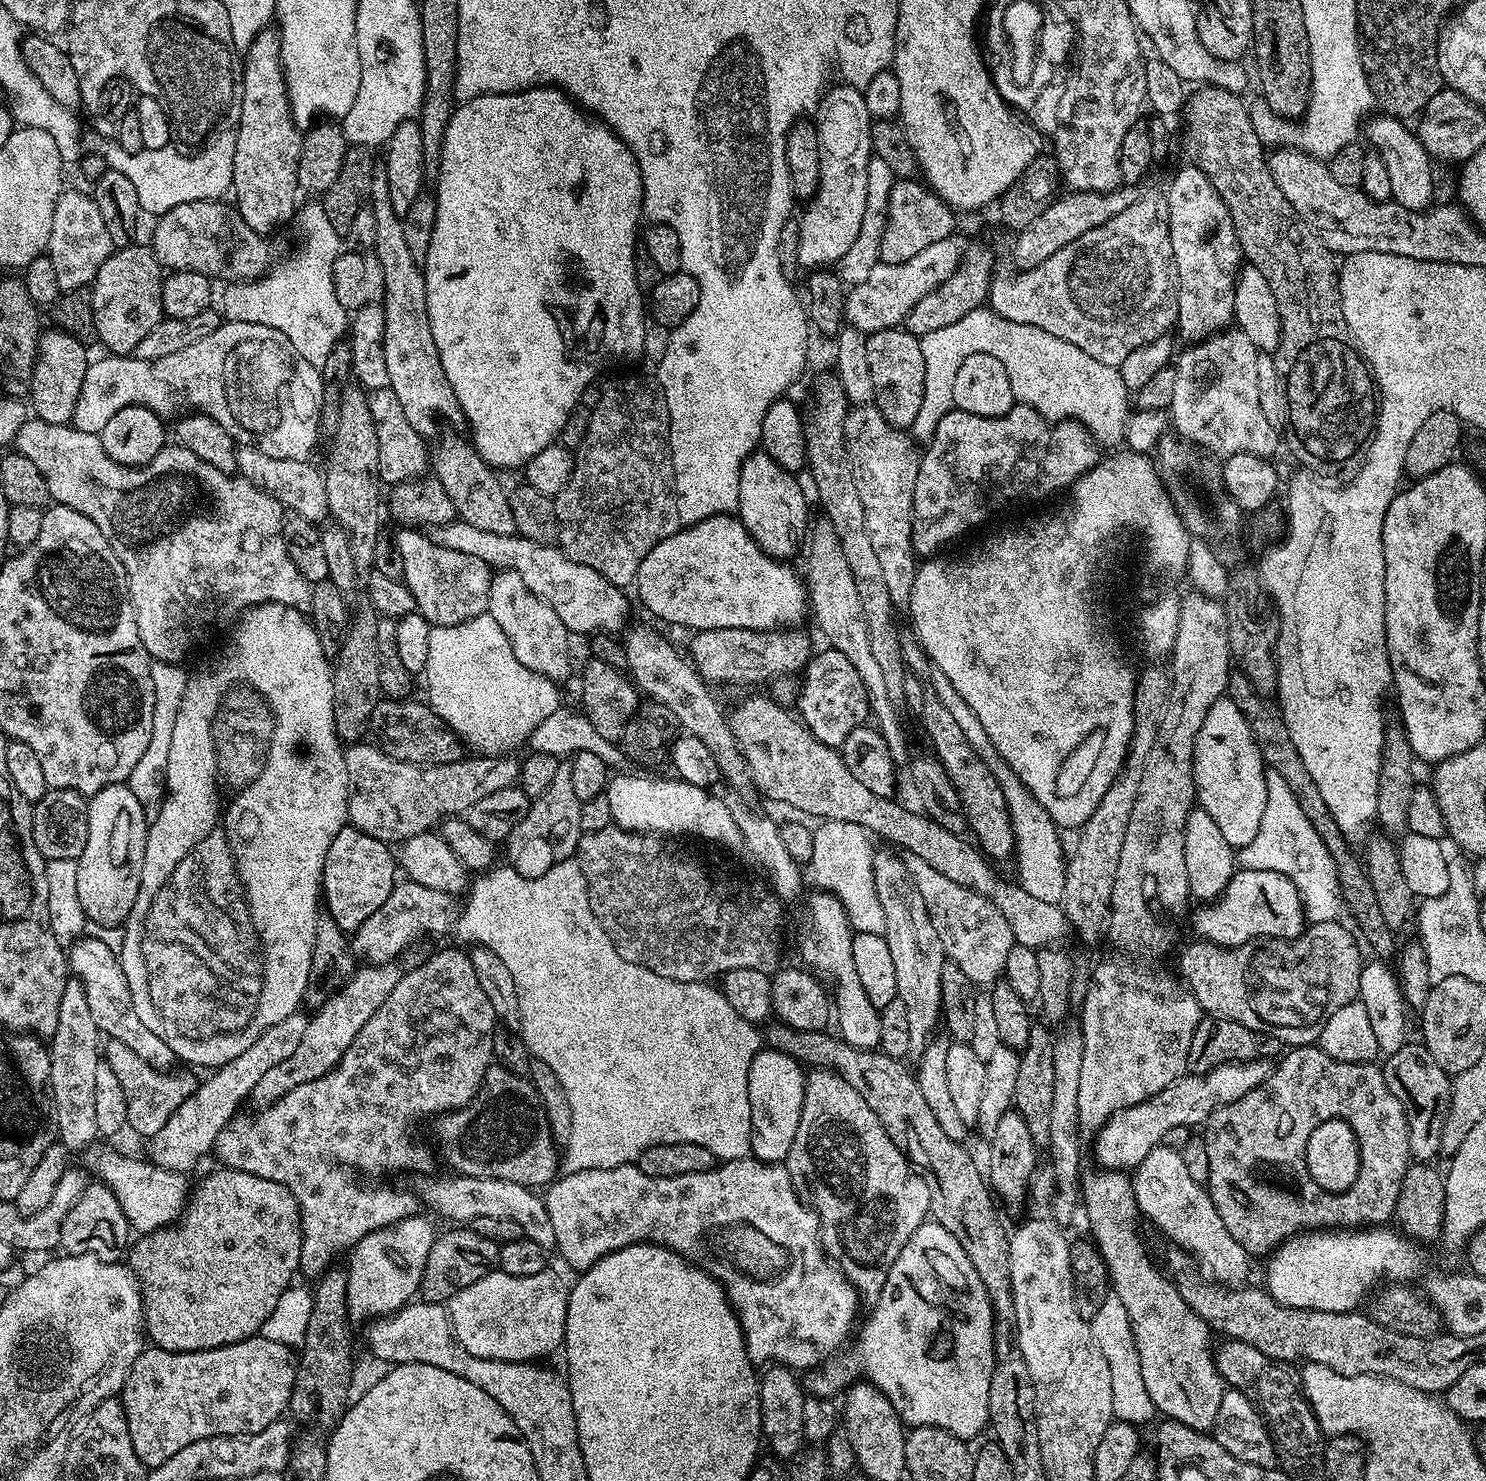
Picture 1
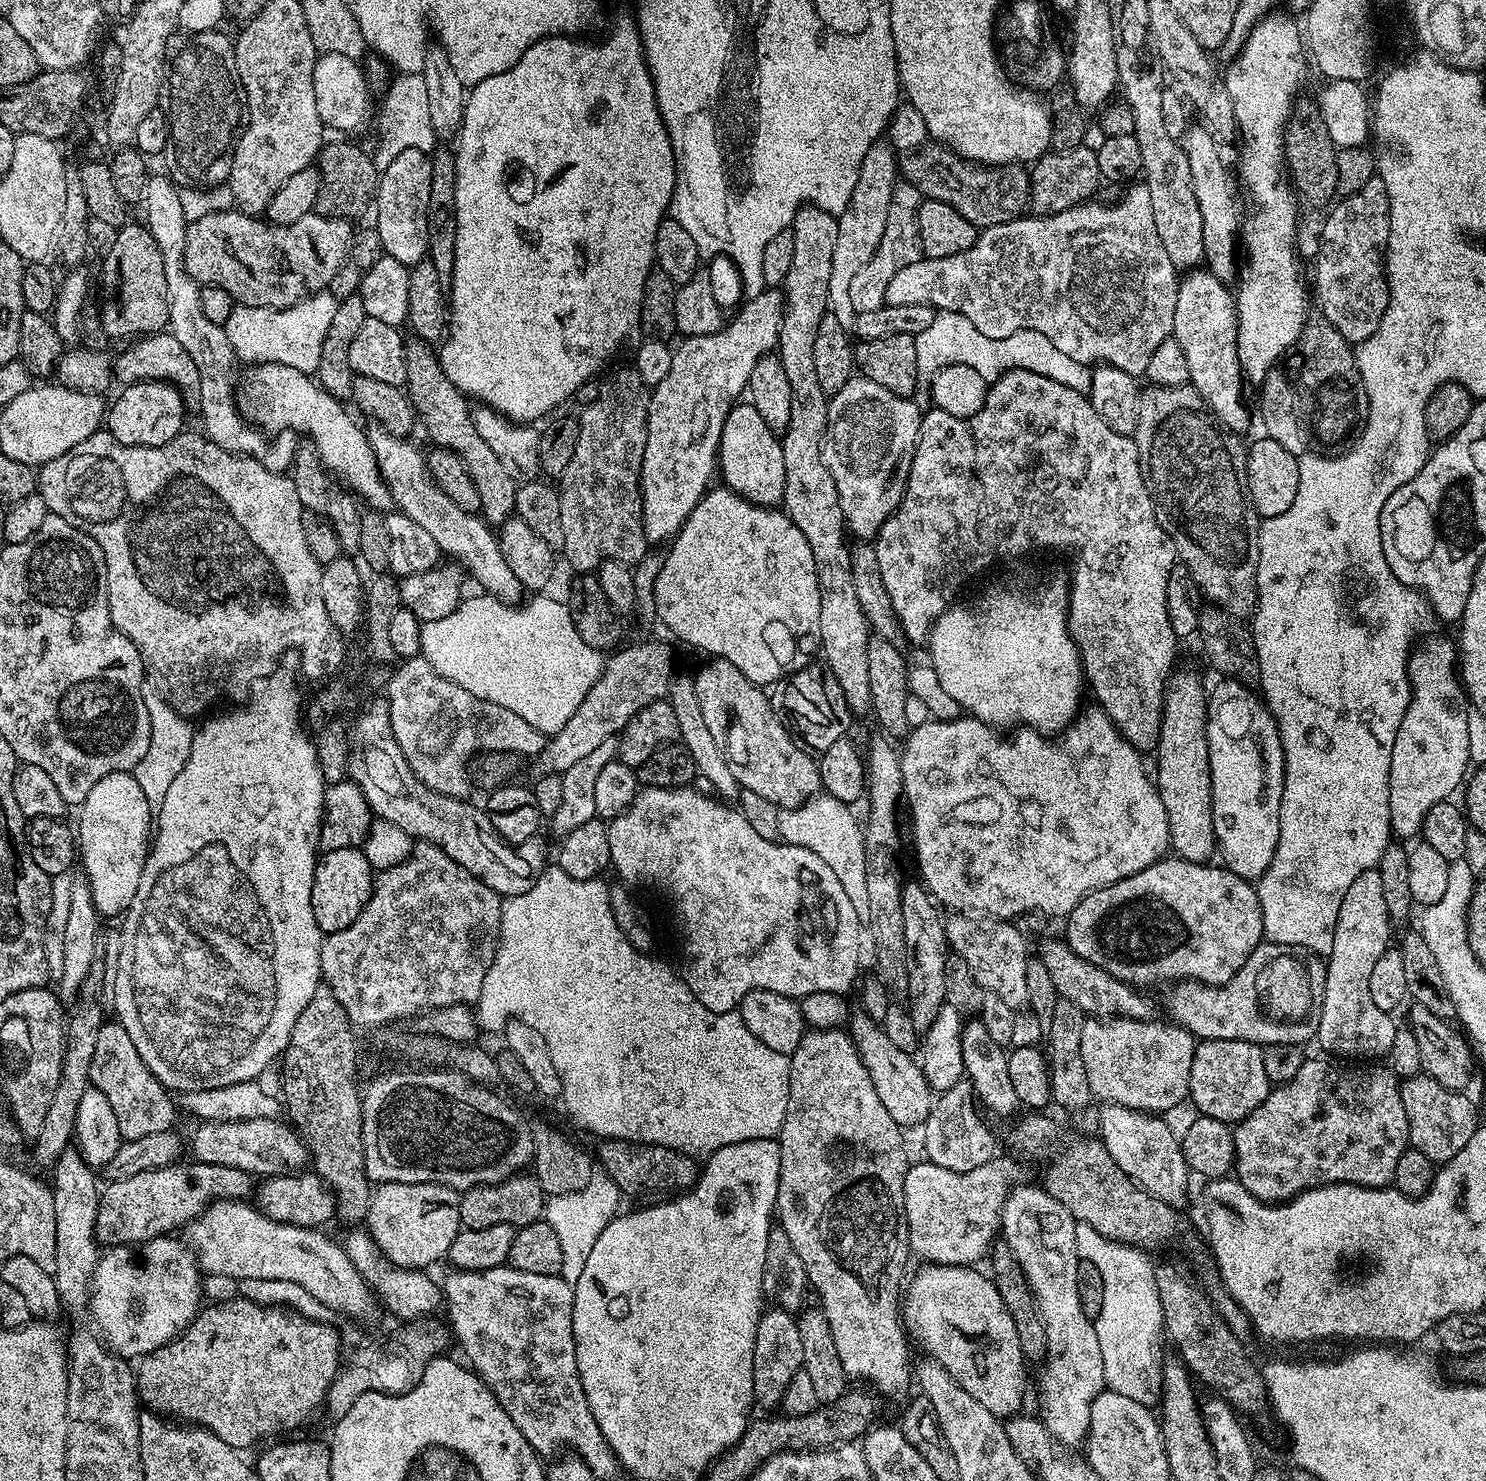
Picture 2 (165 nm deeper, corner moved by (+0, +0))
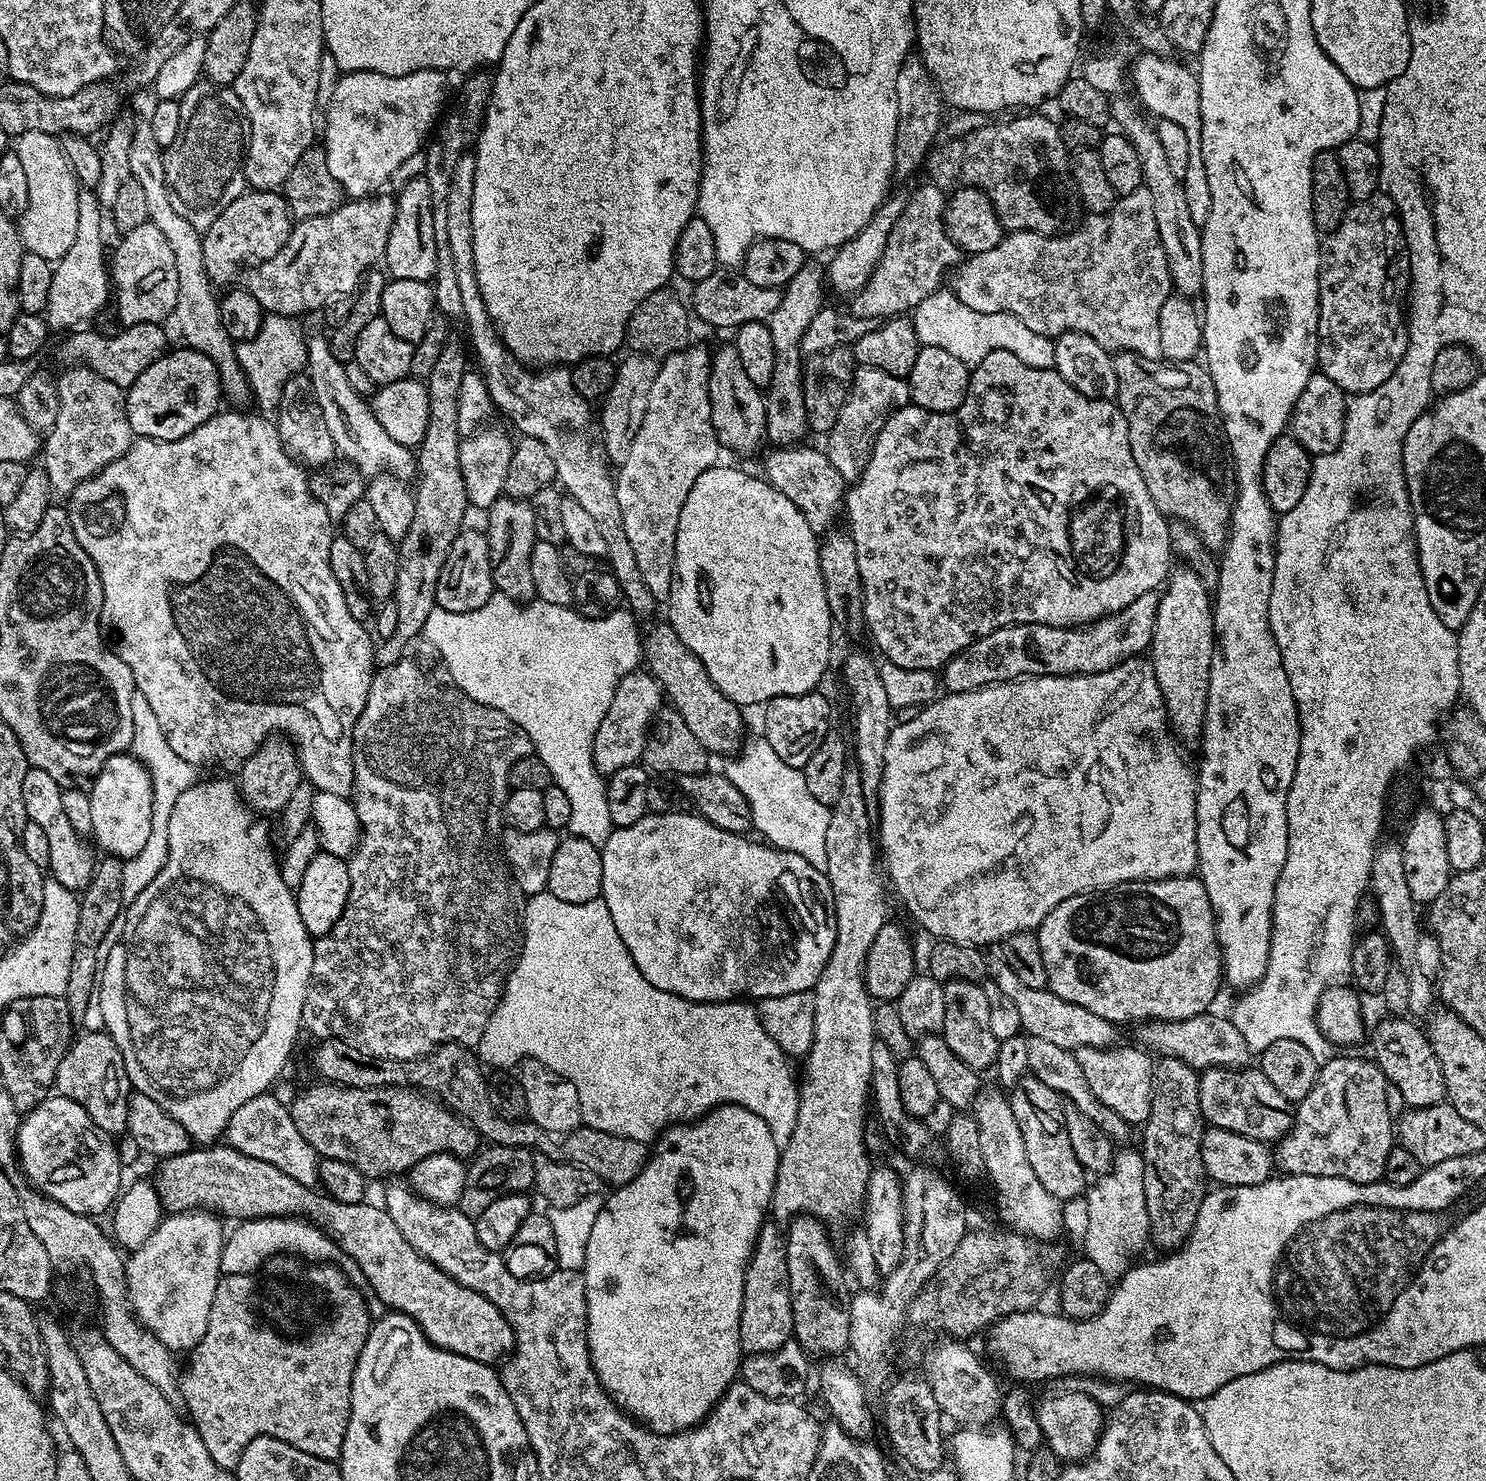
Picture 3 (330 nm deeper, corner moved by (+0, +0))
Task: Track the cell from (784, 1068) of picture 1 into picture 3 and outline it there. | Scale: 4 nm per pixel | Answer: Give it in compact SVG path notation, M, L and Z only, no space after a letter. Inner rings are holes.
M719 1104L713 1108L705 1116L701 1116L691 1122L681 1122L673 1124L671 1128L660 1133L654 1144L654 1151L649 1155L647 1164L644 1169L639 1172L628 1184L623 1184L621 1188L615 1189L611 1194L612 1197L607 1201L603 1201L598 1218L594 1218L594 1227L590 1229L590 1242L586 1242L586 1262L583 1266L584 1285L586 1286L586 1314L588 1315L588 1325L586 1326L586 1338L588 1339L588 1353L592 1359L592 1368L596 1371L596 1376L600 1380L607 1392L609 1398L616 1403L621 1412L628 1413L633 1420L640 1421L644 1427L649 1428L651 1432L658 1432L665 1436L671 1432L681 1432L687 1428L692 1428L695 1424L707 1418L716 1404L724 1397L730 1385L737 1379L740 1365L742 1363L742 1353L740 1350L740 1319L742 1318L742 1290L746 1282L746 1270L748 1263L752 1257L752 1251L756 1245L756 1239L760 1233L760 1227L766 1222L766 1213L769 1211L772 1202L772 1191L776 1185L776 1171L778 1170L778 1162L780 1161L781 1145L774 1142L774 1138L770 1134L770 1126L766 1126L766 1122L762 1122L762 1118L758 1118L758 1114L754 1114L750 1110L746 1110L737 1104Z

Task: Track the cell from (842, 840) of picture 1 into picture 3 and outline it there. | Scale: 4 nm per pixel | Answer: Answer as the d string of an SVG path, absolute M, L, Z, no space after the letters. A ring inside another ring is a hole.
M757 738L757 740L750 741L748 749L746 748L747 744L743 751L729 759L733 760L728 765L723 765L722 771L725 776L730 778L730 782L734 782L734 786L742 792L742 798L746 798L746 802L750 802L753 829L757 833L760 831L759 835L773 848L802 854L802 858L806 858L806 862L810 862L810 866L821 870L826 869L826 826L830 826L829 805L818 802L818 798L814 798L814 794L810 794L803 771L794 766L786 766L786 762L782 762L782 758L778 758L778 754L774 754L768 740Z

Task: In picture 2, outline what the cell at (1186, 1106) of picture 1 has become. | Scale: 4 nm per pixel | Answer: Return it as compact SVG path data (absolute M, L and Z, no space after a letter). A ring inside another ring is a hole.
M1000 1154L966 1173L951 1172L929 1162L913 1163L904 1176L904 1213L911 1255L921 1256L921 1261L930 1264L965 1266L975 1265L975 1260L983 1256L985 1259L1001 1231L1008 1193L1017 1183L1017 1161L1012 1160Z

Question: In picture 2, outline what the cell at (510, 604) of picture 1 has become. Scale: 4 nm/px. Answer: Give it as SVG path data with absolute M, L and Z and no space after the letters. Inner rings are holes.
M381 426L367 429L368 441L376 455L382 478L392 495L393 505L434 538L445 557L462 565L469 577L481 584L489 596L503 600L506 604L519 604L525 599L526 589L514 578L506 558L502 558L497 533L475 512L462 510L434 482L428 469L425 453L419 452L407 439L390 434Z

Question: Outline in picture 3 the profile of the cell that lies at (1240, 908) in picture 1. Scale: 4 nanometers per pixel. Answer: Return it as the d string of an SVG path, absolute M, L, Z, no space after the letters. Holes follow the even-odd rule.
M1195 875L1175 876L1165 880L1135 880L1119 884L1116 888L1106 888L1099 892L1083 892L1081 896L1066 898L1035 929L1038 942L1042 946L1042 962L1048 979L1047 989L1058 998L1070 1002L1074 1006L1082 1006L1090 1010L1090 1014L1098 1014L1098 1018L1106 1018L1117 1026L1123 1024L1139 1025L1141 1022L1151 1020L1182 1020L1200 1015L1209 1011L1216 1000L1216 995L1222 988L1224 974L1224 961L1220 959L1220 943L1216 941L1216 915L1210 904L1210 898L1206 892L1203 880Z

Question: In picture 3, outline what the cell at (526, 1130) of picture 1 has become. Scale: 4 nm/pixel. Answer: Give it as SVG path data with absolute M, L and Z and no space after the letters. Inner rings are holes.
M316 1082L313 1088L308 1088L305 1092L298 1093L293 1100L290 1100L290 1109L294 1125L298 1126L299 1133L314 1148L320 1158L324 1160L337 1160L338 1162L350 1162L350 1166L357 1168L365 1178L384 1176L387 1172L407 1173L408 1169L414 1167L418 1162L422 1162L422 1158L430 1158L430 1154L449 1152L461 1158L472 1158L477 1155L478 1149L482 1144L481 1137L476 1135L475 1130L473 1130L472 1125L468 1121L457 1116L452 1109L440 1103L435 1096L427 1092L421 1092L419 1088L342 1088L339 1084Z

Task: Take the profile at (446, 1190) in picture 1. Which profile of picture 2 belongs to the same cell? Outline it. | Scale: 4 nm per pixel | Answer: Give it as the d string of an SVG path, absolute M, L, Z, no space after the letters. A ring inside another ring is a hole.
M280 1118L200 1122L196 1126L192 1132L191 1159L201 1164L230 1166L234 1170L247 1172L253 1178L267 1178L299 1173L303 1169L300 1167L310 1160L308 1146L300 1139L300 1133L291 1123Z

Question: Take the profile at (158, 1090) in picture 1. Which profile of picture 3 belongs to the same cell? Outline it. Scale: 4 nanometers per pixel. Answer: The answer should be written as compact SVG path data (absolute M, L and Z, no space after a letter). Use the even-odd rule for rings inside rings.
M81 1031L68 1045L68 1052L58 1062L55 1091L59 1095L70 1098L94 1118L94 1122L102 1131L109 1134L121 1134L128 1131L128 1097L134 1089L132 1078L127 1074L127 1068L122 1062L122 1054L107 1032Z

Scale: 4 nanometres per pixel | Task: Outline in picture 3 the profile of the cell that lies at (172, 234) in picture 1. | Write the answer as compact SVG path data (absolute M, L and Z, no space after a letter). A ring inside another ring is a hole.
M377 195L375 198L352 198L340 205L330 214L315 216L309 220L301 220L293 227L290 238L278 254L269 260L261 260L259 265L245 280L243 287L258 298L265 313L278 316L300 318L303 312L323 309L338 294L355 293L361 280L369 270L375 269L383 261L386 250L386 238L390 238L390 226L394 226L396 201L391 195Z

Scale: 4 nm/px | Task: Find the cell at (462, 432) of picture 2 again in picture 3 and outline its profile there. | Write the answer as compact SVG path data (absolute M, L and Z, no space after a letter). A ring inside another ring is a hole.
M507 494L499 496L486 510L488 528L486 535L490 546L492 582L495 591L517 602L527 602L536 596L534 577L530 570L530 554L536 545L534 510L524 498L513 498Z

